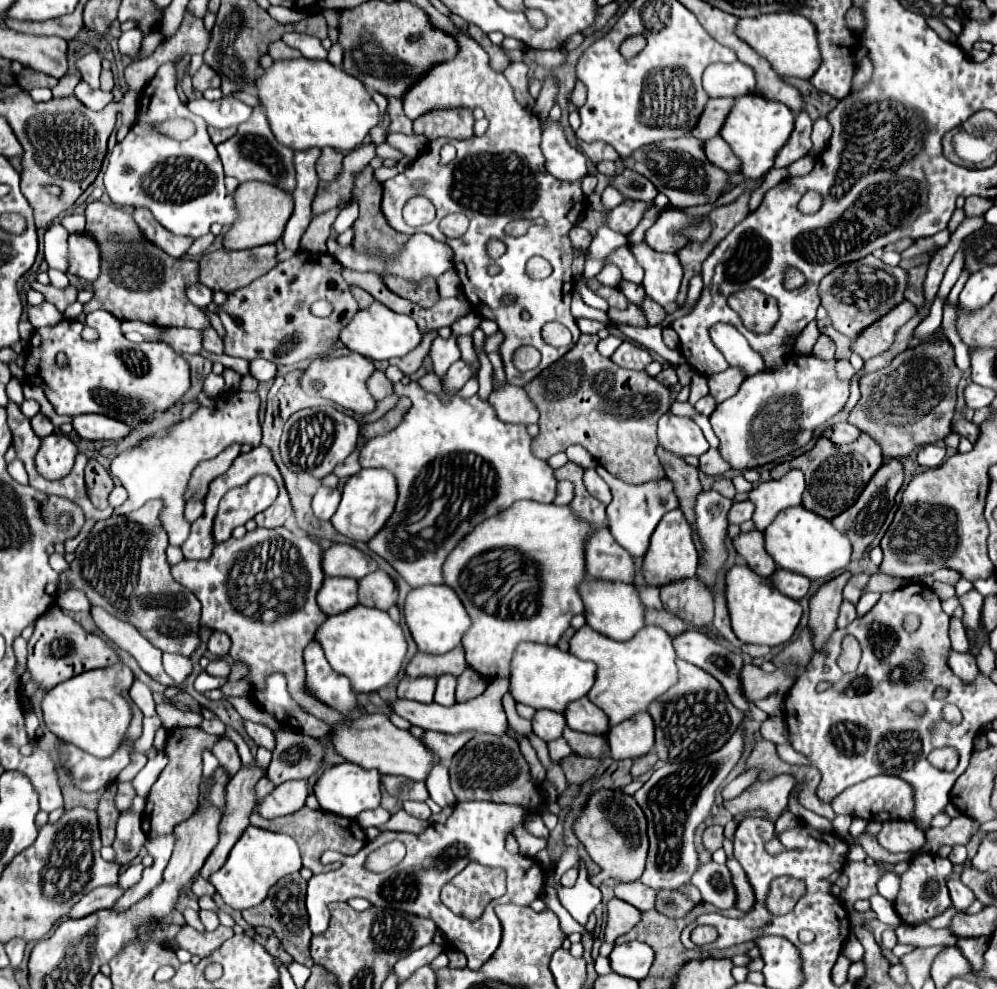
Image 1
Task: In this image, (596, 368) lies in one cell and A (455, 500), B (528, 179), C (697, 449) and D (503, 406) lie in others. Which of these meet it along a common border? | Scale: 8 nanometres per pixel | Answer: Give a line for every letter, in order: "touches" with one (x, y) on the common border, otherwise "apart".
A: touches (533, 453)
B: touches (545, 367)
C: touches (657, 426)
D: touches (532, 403)

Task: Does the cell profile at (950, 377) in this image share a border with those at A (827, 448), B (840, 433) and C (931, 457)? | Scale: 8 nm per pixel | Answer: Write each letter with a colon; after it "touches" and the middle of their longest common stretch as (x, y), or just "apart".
A: touches (876, 442)
B: touches (854, 425)
C: touches (928, 444)

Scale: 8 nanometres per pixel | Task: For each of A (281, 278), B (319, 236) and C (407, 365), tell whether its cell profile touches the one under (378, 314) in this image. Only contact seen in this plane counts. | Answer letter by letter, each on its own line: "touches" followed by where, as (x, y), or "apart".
A: touches (346, 325)
B: apart
C: touches (409, 351)

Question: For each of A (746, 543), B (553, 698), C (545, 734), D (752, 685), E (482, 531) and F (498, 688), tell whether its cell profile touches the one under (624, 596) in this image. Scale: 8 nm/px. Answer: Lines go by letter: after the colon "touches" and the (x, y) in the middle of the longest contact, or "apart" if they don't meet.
A: apart
B: apart
C: apart
D: apart
E: touches (580, 596)
F: apart

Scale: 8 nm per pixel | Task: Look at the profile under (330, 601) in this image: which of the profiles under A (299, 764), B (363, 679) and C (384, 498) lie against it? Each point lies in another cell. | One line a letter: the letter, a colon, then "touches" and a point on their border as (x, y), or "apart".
A: apart
B: touches (344, 610)
C: apart

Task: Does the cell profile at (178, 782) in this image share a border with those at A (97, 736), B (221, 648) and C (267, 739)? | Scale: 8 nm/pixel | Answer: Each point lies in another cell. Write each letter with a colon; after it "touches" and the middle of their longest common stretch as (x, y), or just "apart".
A: apart
B: apart
C: apart

